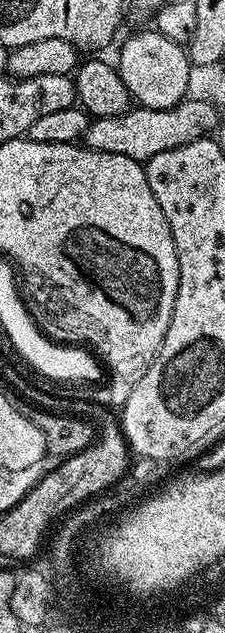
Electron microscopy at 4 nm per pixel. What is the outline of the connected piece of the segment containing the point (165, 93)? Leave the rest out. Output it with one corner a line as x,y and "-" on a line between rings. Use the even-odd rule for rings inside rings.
156,28
141,30
133,34
121,46
121,55
115,59
115,65
123,84
127,84
130,95
138,98
141,106
150,106
153,110
171,108
179,104
190,93
189,70
191,63
186,47
175,40
167,40

